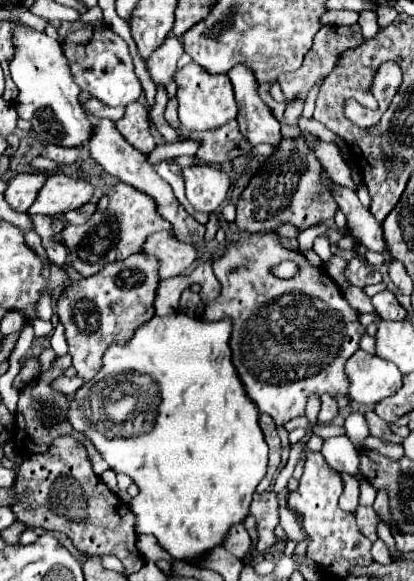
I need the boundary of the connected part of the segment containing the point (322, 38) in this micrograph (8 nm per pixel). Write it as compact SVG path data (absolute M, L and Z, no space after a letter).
M323 26L315 38L313 38L313 46L305 56L305 62L299 70L295 72L287 72L283 76L279 76L279 84L281 90L285 94L285 100L293 100L293 98L301 98L305 100L307 92L313 88L313 84L321 78L325 78L327 74L331 74L331 70L335 68L335 62L339 60L339 54L343 54L343 50L351 48L351 46L359 46L359 42L363 42L363 34L361 34L361 26Z

